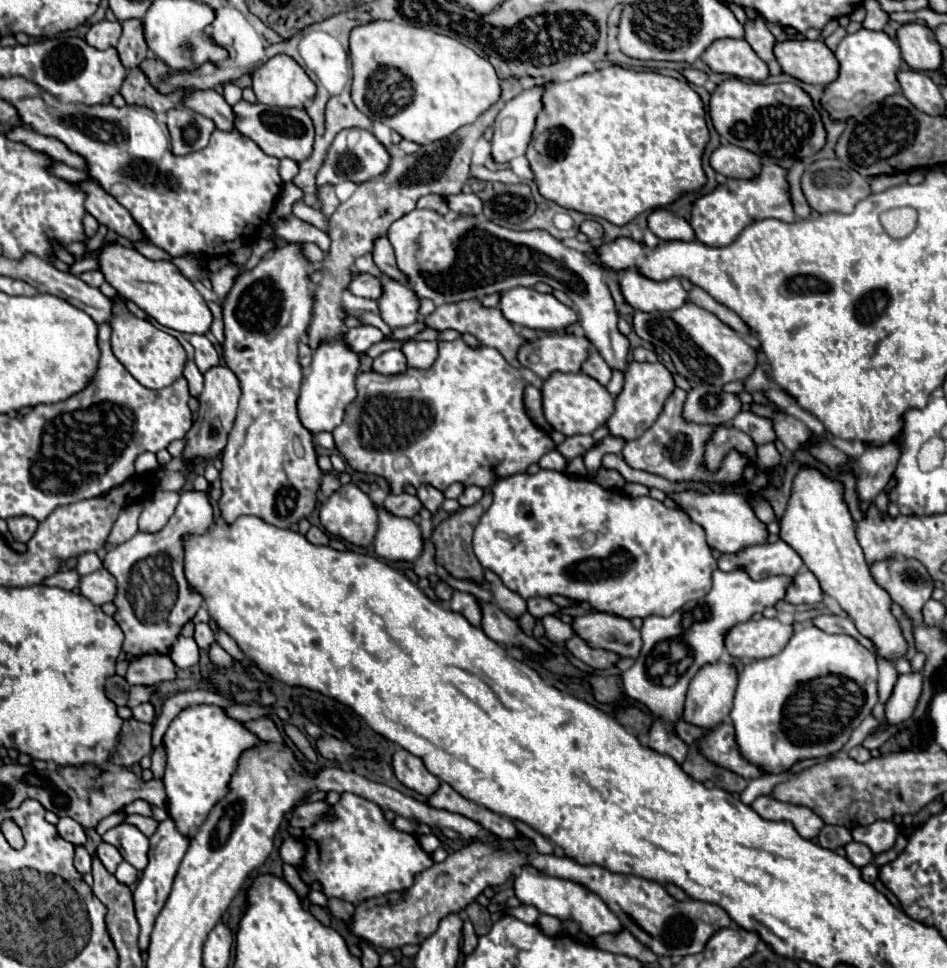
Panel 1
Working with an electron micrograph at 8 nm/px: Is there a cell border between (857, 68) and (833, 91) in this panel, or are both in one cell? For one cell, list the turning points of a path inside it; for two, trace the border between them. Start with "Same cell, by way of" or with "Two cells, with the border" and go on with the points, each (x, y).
Same cell, by way of (853, 83)

